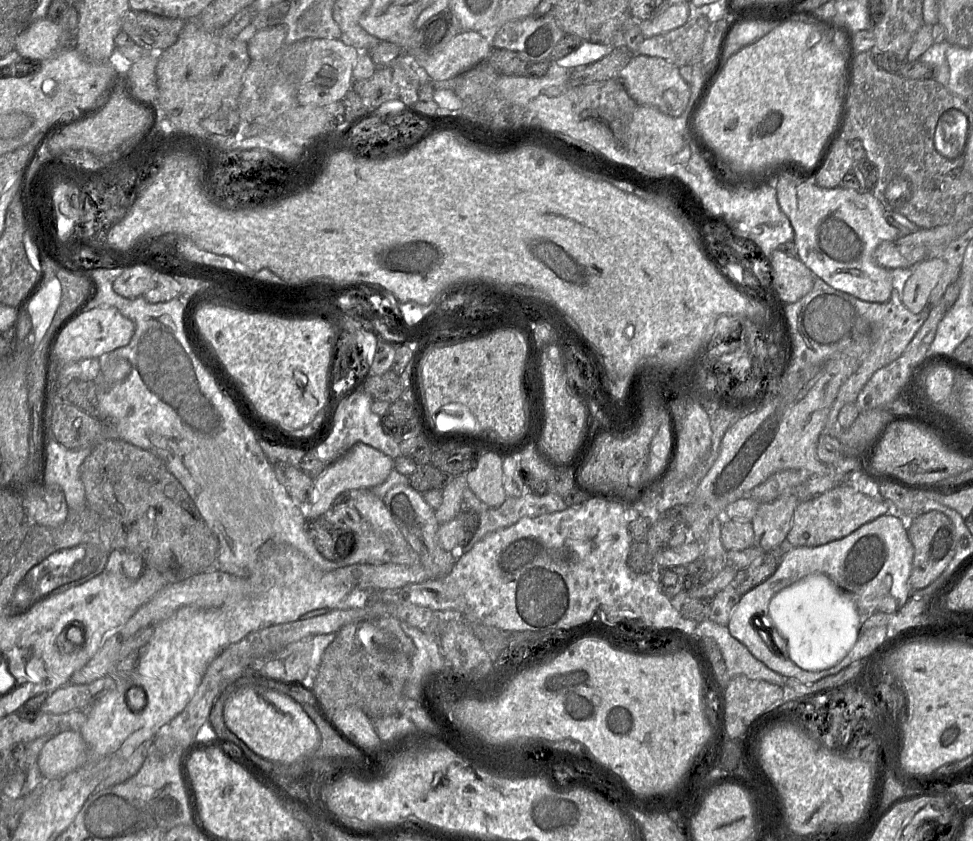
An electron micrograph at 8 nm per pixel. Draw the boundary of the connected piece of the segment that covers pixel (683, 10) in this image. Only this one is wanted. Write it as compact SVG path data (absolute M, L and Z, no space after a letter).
M679 1L670 5L660 15L639 21L639 29L644 37L652 37L684 25L688 17L689 1Z

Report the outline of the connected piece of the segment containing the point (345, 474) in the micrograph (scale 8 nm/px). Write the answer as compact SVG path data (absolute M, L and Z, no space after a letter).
M362 442L356 443L344 455L327 465L325 471L316 479L315 500L306 507L306 519L312 520L325 516L341 498L359 489L373 489L382 484L394 468L394 459L383 452Z

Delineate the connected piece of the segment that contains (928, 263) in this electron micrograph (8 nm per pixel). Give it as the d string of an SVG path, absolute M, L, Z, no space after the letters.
M926 257L912 268L902 292L902 302L913 314L920 313L927 305L932 290L938 285L946 270L941 258Z

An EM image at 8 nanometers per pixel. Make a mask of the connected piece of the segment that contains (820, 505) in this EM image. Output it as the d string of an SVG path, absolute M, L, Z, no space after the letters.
M836 485L828 491L805 499L795 509L787 540L794 546L815 547L841 539L862 525L889 512L889 503L873 499L852 486Z

